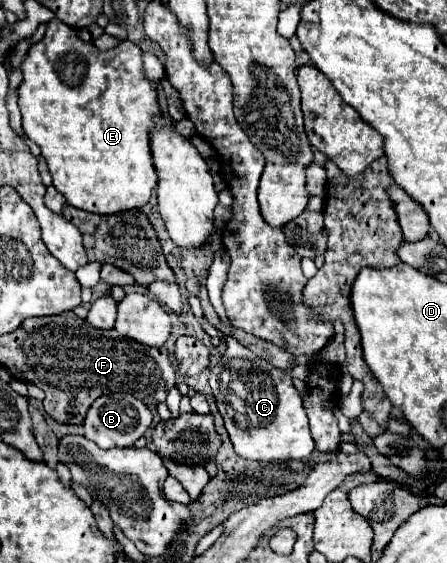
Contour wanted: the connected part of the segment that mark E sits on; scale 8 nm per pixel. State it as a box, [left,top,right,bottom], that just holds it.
[19,23,159,215]

